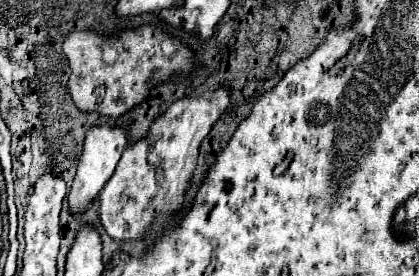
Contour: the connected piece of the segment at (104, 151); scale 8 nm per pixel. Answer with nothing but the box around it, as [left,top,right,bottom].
[68,124,128,212]

